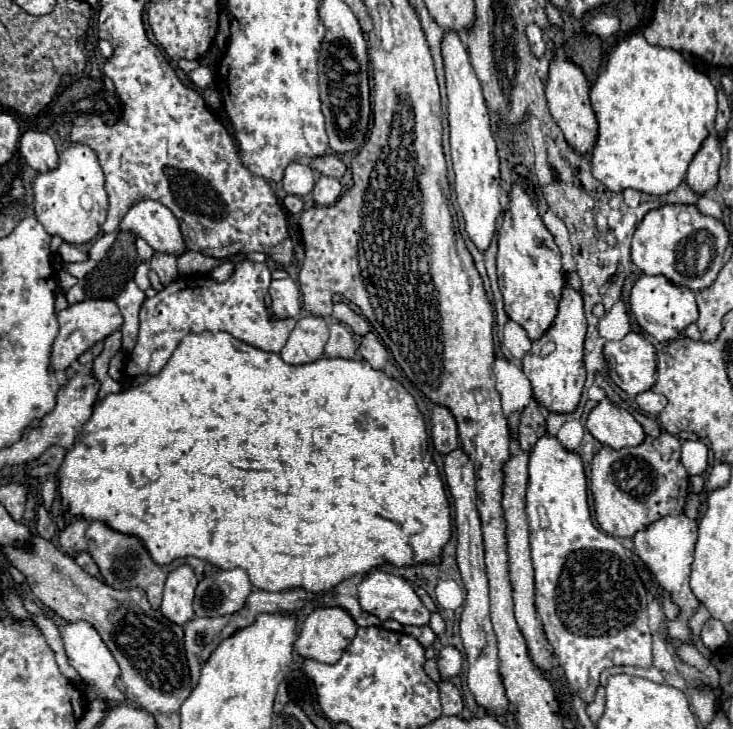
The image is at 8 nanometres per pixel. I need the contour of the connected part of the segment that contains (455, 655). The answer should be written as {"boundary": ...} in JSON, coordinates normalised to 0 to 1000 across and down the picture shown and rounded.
{"boundary":[[[606,886],[598,897],[598,919],[606,933],[622,927],[630,916],[630,897],[619,886]]]}

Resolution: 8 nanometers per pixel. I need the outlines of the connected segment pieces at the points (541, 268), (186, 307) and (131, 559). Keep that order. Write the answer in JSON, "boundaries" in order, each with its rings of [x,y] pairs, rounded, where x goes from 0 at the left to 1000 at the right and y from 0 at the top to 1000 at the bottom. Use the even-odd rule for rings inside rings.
{"boundaries":[[[[701,252],[693,263],[696,283],[688,288],[685,307],[679,313],[679,390],[688,406],[690,431],[707,442],[726,466],[737,464],[761,428],[764,398],[769,392],[764,343],[756,335],[753,321],[745,316],[734,285],[718,261]]],[[[333,357],[333,359],[322,362],[317,379],[308,387],[295,387],[286,379],[243,381],[243,384],[232,387],[210,409],[199,409],[199,414],[194,417],[194,425],[191,425],[191,461],[186,466],[183,480],[175,486],[169,513],[175,519],[186,519],[191,513],[202,513],[202,516],[216,513],[224,505],[224,499],[232,494],[235,483],[243,477],[243,472],[246,472],[246,466],[251,461],[273,458],[278,453],[314,455],[319,464],[341,472],[341,475],[349,475],[349,477],[363,480],[363,483],[382,483],[385,475],[393,466],[393,458],[404,447],[404,439],[401,436],[371,436],[371,431],[366,428],[366,422],[360,417],[360,406],[363,406],[363,398],[368,392],[368,384],[371,384],[368,370],[366,370],[366,365],[360,359]]],[[[126,716],[117,727],[117,743],[123,743],[120,749],[120,757],[123,763],[128,765],[128,771],[134,774],[136,779],[136,787],[139,793],[145,796],[147,804],[153,807],[194,807],[207,829],[207,834],[218,834],[218,823],[221,823],[221,804],[226,798],[226,790],[246,774],[259,774],[262,779],[267,779],[267,787],[276,787],[276,785],[286,785],[289,776],[278,768],[270,768],[265,763],[256,763],[256,765],[243,765],[237,768],[235,774],[213,774],[207,768],[207,763],[202,760],[202,754],[196,752],[196,743],[188,738],[188,735],[175,735],[175,733],[166,733],[166,730],[158,730],[153,724],[147,724],[145,719],[136,719],[136,716]],[[156,776],[156,782],[153,782]]]]}

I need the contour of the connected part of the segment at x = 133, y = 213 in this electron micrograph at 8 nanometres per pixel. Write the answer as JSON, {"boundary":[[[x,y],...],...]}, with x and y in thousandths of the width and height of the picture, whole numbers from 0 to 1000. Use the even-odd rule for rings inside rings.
{"boundary":[[[213,274],[186,277],[164,305],[164,316],[183,318],[196,326],[213,346],[251,348],[251,326],[237,294]]]}

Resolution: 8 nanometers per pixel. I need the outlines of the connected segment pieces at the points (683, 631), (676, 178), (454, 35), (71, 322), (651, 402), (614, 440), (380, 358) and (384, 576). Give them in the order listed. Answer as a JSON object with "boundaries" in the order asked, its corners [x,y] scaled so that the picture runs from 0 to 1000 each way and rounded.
{"boundaries":[[[[928,705],[928,708],[903,708],[900,713],[884,719],[879,727],[870,727],[865,733],[865,738],[862,738],[865,741],[868,760],[876,765],[876,771],[895,790],[898,801],[909,812],[914,812],[917,826],[928,831],[925,850],[911,853],[911,872],[920,875],[920,878],[928,878],[928,881],[944,881],[941,861],[939,861],[939,850],[944,848],[947,834],[955,829],[952,820],[944,815],[944,809],[939,804],[941,776],[944,776],[944,768],[947,768],[950,727],[952,727],[952,719],[947,713],[941,713],[936,705]]],[[[876,47],[849,55],[805,123],[816,165],[808,239],[829,261],[865,258],[903,269],[925,258],[941,219],[974,178],[977,121],[922,69],[889,63]]],[[[608,44],[603,52],[603,80],[608,99],[608,126],[611,126],[611,170],[614,170],[614,203],[617,203],[617,225],[622,239],[622,266],[625,283],[636,302],[636,318],[652,337],[652,343],[663,343],[677,318],[677,305],[685,294],[685,283],[679,274],[682,258],[682,228],[677,211],[677,195],[668,176],[666,148],[660,143],[655,110],[647,102],[641,88],[638,69],[630,63],[625,44]]],[[[120,409],[115,414],[98,417],[95,422],[79,428],[79,442],[82,442],[82,455],[71,475],[71,499],[68,502],[71,502],[71,508],[90,508],[109,486],[115,486],[131,469],[139,469],[153,455],[164,453],[164,447],[169,444],[169,436],[156,412]]],[[[881,535],[881,538],[870,540],[868,551],[870,551],[870,557],[873,557],[876,565],[889,568],[889,571],[898,571],[906,562],[906,557],[909,557],[909,546],[903,540],[889,538],[889,535]]],[[[829,546],[819,549],[808,560],[799,587],[813,604],[840,617],[854,612],[870,612],[879,604],[879,590],[865,576],[865,571],[843,554],[832,551]]],[[[502,455],[499,461],[494,461],[488,480],[491,480],[494,491],[502,494],[502,499],[508,505],[524,505],[527,491],[529,491],[529,483],[527,483],[524,472],[516,466],[516,461],[510,455]]],[[[510,782],[508,787],[502,787],[502,793],[488,804],[488,820],[491,820],[491,831],[499,840],[516,845],[518,850],[543,850],[548,859],[559,859],[559,856],[578,859],[587,850],[587,840],[578,834],[565,807],[551,793],[521,782]]]]}

